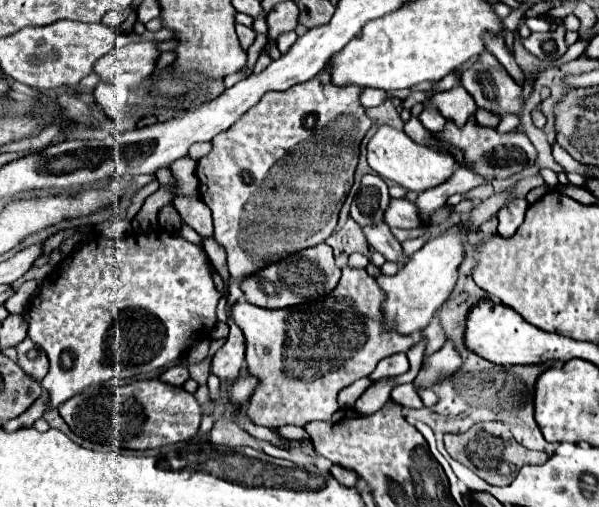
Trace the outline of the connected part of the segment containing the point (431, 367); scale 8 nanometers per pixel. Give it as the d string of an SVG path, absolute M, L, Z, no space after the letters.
M447 341L441 351L423 359L423 367L413 383L419 387L429 387L437 383L437 379L443 379L445 375L453 375L453 371L457 371L459 365L461 365L461 357L453 349L453 343Z

